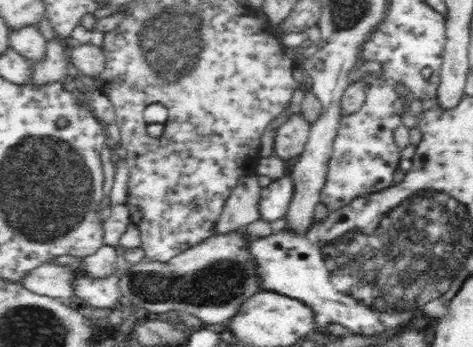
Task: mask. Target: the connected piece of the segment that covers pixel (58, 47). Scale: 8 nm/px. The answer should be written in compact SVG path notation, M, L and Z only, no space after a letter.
M53 38L47 42L46 58L40 61L32 60L32 82L40 83L56 82L57 77L63 76L70 61L68 49L61 39Z

